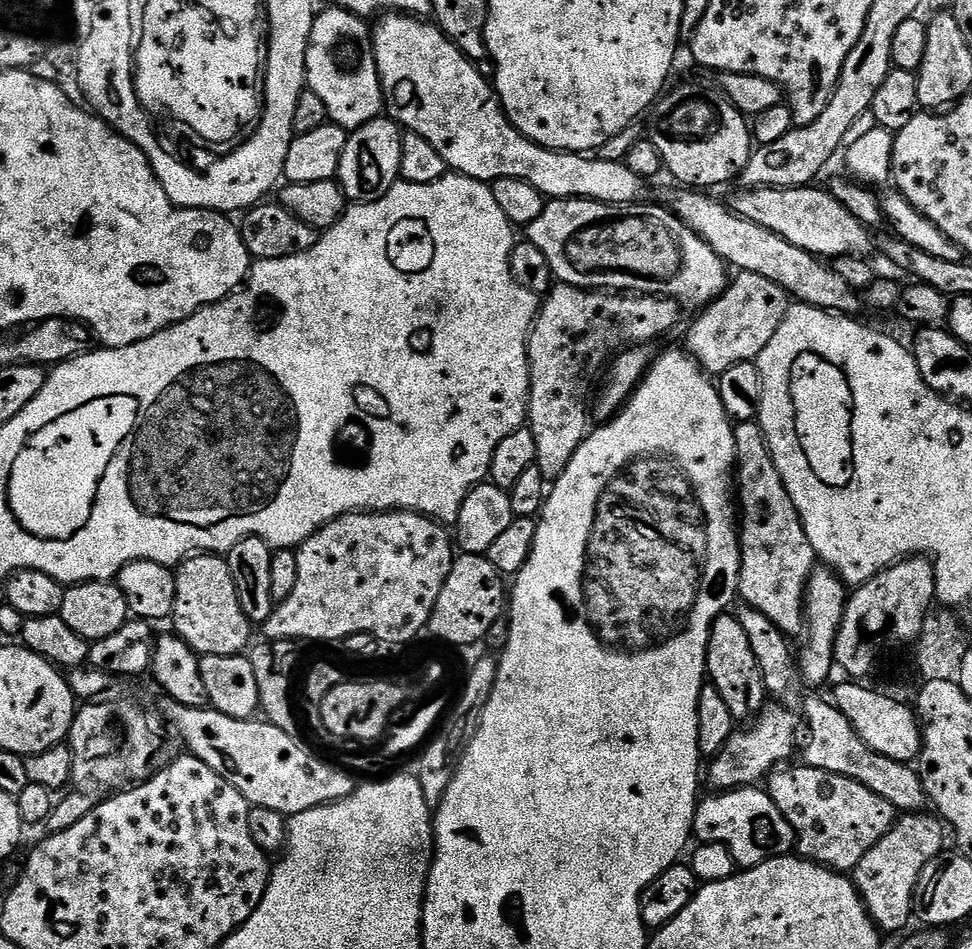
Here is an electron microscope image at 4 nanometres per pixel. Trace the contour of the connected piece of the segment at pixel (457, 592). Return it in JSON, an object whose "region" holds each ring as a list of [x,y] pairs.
{"region":[[[460,554],[452,561],[452,569],[442,586],[442,594],[438,594],[438,602],[434,606],[432,616],[434,628],[448,646],[454,644],[472,644],[475,640],[483,641],[487,637],[490,626],[501,619],[506,612],[506,580],[495,566],[488,561],[487,555]]]}

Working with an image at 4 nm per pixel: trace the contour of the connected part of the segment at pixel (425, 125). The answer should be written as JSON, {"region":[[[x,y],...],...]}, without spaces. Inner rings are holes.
{"region":[[[384,14],[381,15],[375,23],[376,22],[377,24],[374,24],[372,28],[372,49],[374,50],[374,58],[378,62],[380,81],[384,87],[384,106],[387,115],[395,120],[396,123],[400,125],[401,129],[426,138],[426,142],[430,142],[430,146],[434,146],[434,150],[438,150],[438,154],[442,154],[445,165],[447,165],[453,173],[459,174],[461,177],[470,180],[483,180],[485,182],[491,182],[498,178],[518,178],[519,180],[530,182],[530,186],[534,186],[538,189],[545,198],[551,198],[553,200],[597,200],[603,204],[635,204],[641,199],[641,178],[638,174],[634,174],[634,170],[628,168],[627,163],[606,162],[599,158],[593,158],[588,154],[557,152],[550,148],[544,148],[542,145],[536,144],[533,140],[526,139],[526,137],[508,121],[508,116],[504,112],[500,100],[494,95],[494,88],[490,83],[489,77],[487,80],[487,78],[476,69],[479,67],[477,67],[473,61],[465,58],[462,54],[462,50],[458,50],[458,46],[454,46],[454,42],[449,40],[435,23],[425,22],[423,19],[417,18],[411,14]]]}

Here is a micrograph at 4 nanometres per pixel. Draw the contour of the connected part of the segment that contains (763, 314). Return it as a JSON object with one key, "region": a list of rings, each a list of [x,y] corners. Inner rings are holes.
{"region":[[[740,272],[717,300],[699,313],[688,332],[687,351],[709,374],[730,370],[738,362],[755,361],[766,350],[766,342],[774,338],[774,330],[782,326],[790,307],[790,297],[782,286],[762,278],[762,274]]]}

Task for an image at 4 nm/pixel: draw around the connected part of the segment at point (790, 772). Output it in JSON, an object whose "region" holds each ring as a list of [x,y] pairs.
{"region":[[[792,766],[781,767],[767,777],[766,791],[794,830],[795,851],[813,864],[822,864],[841,874],[851,873],[858,866],[858,862],[862,862],[864,855],[892,829],[898,819],[898,810],[890,802],[886,802],[886,798],[874,794],[874,790],[866,790],[862,782],[854,782],[842,774],[830,774],[826,770],[807,766],[788,767]]]}

